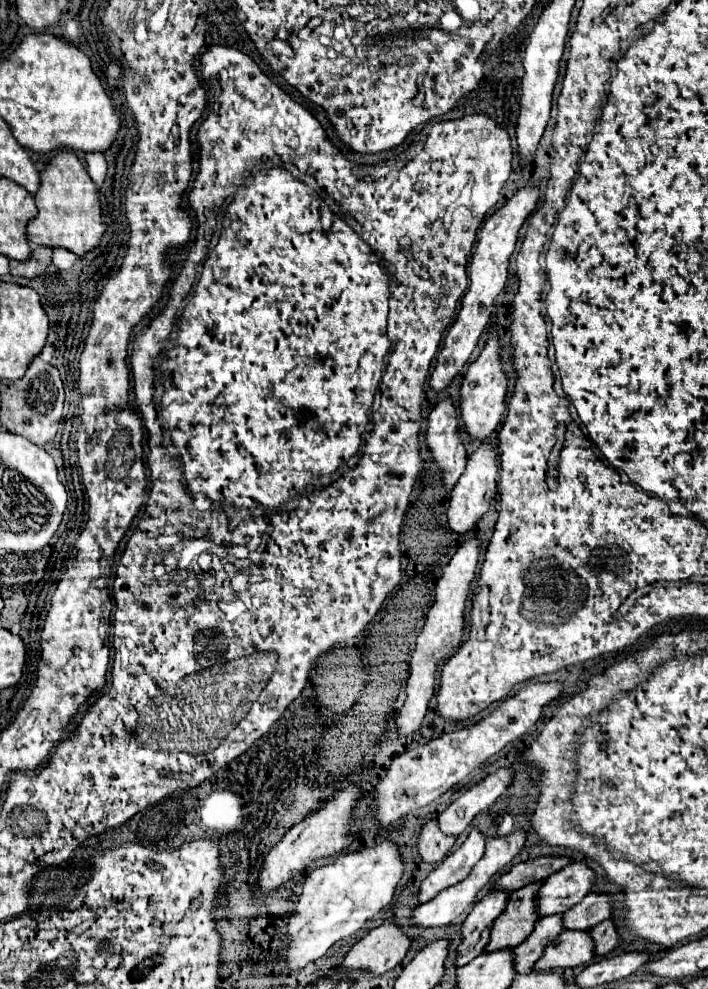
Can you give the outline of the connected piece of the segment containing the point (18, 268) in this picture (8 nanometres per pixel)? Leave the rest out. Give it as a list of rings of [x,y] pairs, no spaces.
[[[37,247],[35,253],[31,255],[31,259],[27,259],[27,263],[19,263],[15,259],[11,259],[9,267],[13,275],[21,275],[21,277],[39,277],[45,267],[51,263],[51,249],[49,247]]]

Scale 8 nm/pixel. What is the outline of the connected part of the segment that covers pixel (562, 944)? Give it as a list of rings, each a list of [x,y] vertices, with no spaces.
[[[563,931],[555,943],[551,943],[543,957],[535,963],[535,969],[549,971],[555,967],[575,967],[591,963],[595,959],[595,943],[587,931]]]

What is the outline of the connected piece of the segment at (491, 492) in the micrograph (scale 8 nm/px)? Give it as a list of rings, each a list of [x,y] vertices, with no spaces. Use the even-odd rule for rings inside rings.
[[[481,443],[475,453],[471,453],[467,457],[467,467],[465,473],[459,477],[457,487],[451,491],[449,497],[449,529],[455,533],[467,533],[475,527],[477,519],[489,509],[489,505],[493,503],[495,495],[497,495],[497,475],[499,475],[499,455],[495,445],[491,443]]]

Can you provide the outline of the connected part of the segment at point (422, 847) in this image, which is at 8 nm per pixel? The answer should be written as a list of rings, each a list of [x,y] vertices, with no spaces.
[[[431,819],[423,825],[421,835],[419,835],[419,853],[425,863],[439,863],[455,845],[455,837],[443,835],[439,831],[437,819]]]

